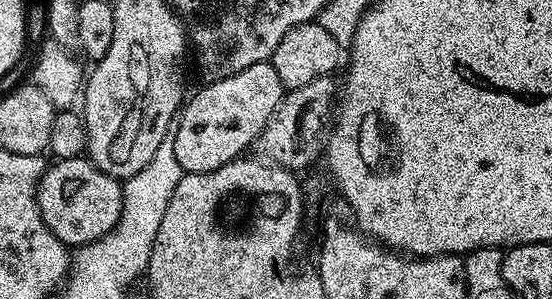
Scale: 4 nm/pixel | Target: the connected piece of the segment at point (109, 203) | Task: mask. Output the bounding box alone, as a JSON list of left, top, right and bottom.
[37,156,123,246]

